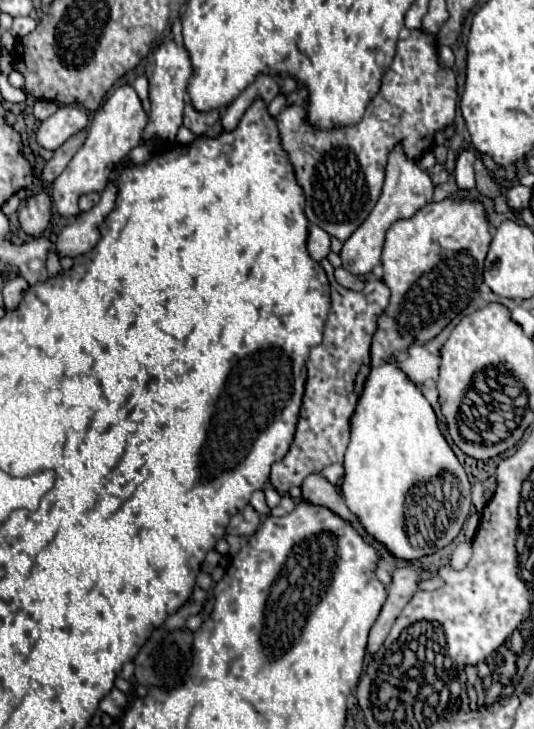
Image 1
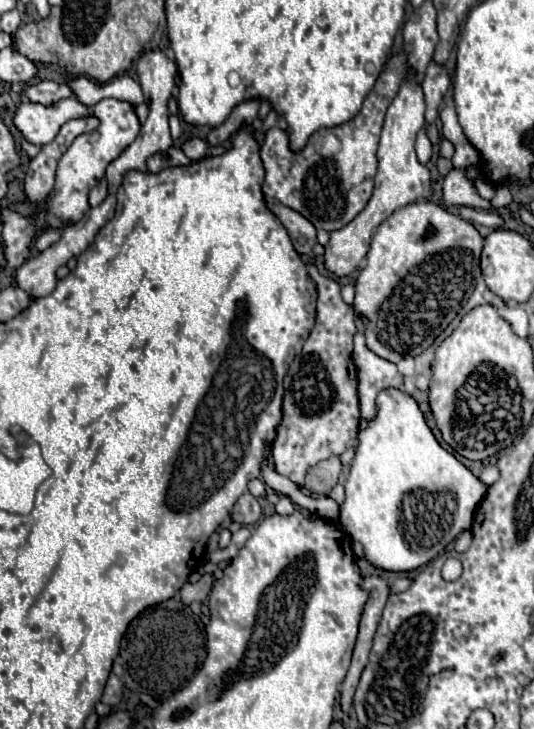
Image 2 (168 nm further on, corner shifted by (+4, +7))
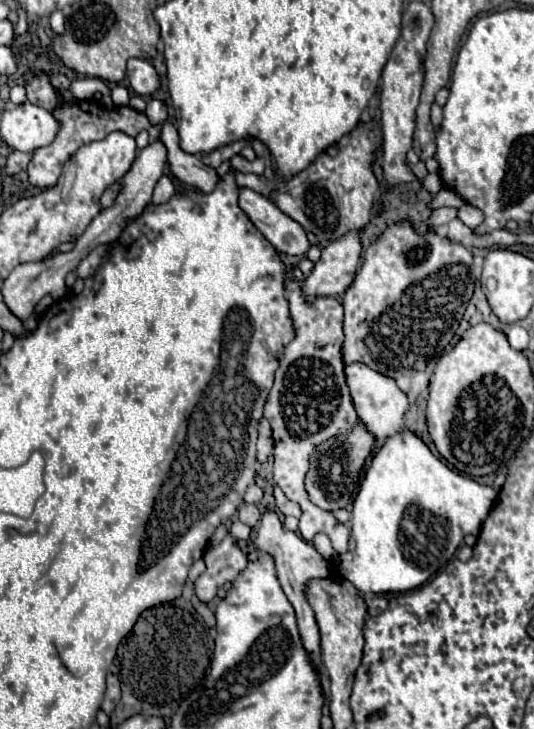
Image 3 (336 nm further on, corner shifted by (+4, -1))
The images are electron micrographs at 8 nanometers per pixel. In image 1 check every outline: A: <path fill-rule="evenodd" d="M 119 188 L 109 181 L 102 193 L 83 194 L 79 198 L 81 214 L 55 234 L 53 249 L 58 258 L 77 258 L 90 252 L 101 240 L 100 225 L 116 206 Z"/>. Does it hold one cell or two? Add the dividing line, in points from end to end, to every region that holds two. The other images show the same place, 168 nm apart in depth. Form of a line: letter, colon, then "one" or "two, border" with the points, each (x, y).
A: two, border (101, 193), (97, 203), (90, 209), (81, 211)

